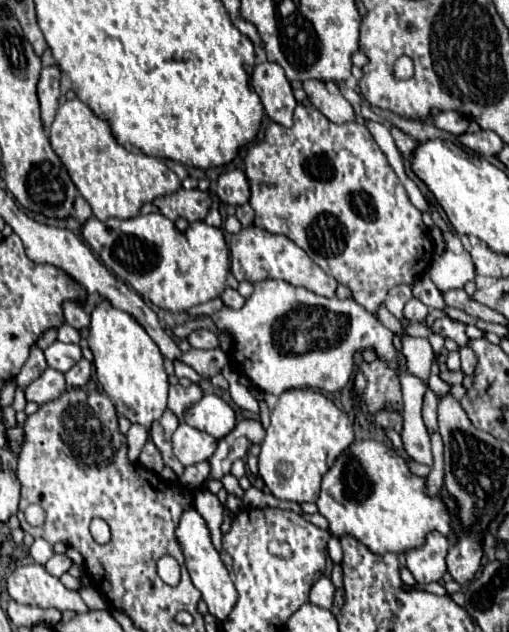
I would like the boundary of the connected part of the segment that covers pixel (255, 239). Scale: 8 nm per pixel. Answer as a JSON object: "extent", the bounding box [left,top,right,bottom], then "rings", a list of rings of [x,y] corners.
{"extent":[230,204,338,298],"rings":[[[250,204],[238,206],[236,208],[236,218],[242,222],[242,230],[238,234],[230,236],[230,264],[232,264],[232,274],[236,276],[238,282],[262,282],[268,278],[274,280],[284,280],[294,286],[302,286],[314,294],[334,298],[338,282],[328,276],[318,264],[314,264],[308,254],[298,248],[290,238],[270,234],[258,226],[254,226],[254,210]]]}

